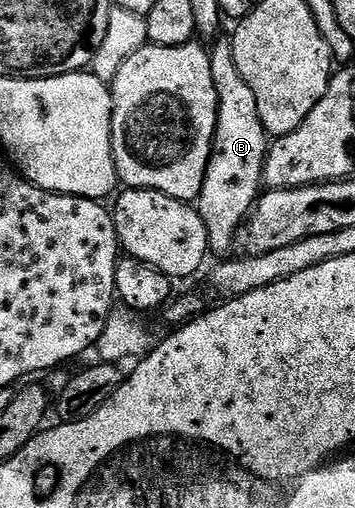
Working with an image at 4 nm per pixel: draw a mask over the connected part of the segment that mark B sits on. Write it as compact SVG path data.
M220 40L214 48L210 50L211 70L219 114L215 142L211 148L209 167L199 192L197 208L205 223L210 252L214 256L216 253L216 258L223 259L230 254L227 252L231 248L236 248L239 231L244 221L251 216L251 210L264 188L263 168L267 162L269 135L257 115L257 99L253 99L249 83L241 79L241 71L237 71L237 63L233 63L230 40Z

